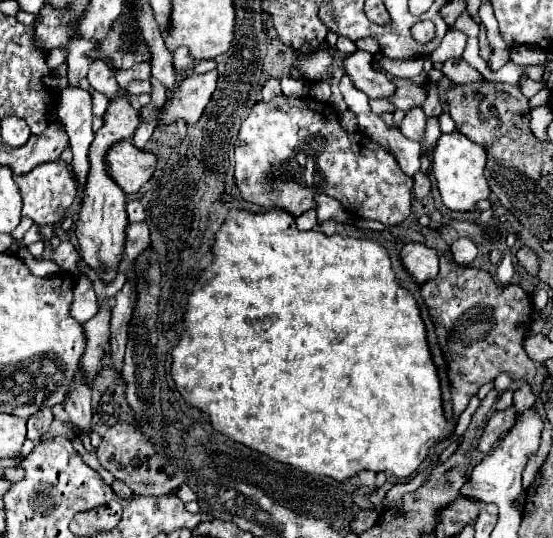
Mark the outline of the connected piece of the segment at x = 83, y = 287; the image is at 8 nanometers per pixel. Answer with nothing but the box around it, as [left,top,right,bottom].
[70,276,98,324]

